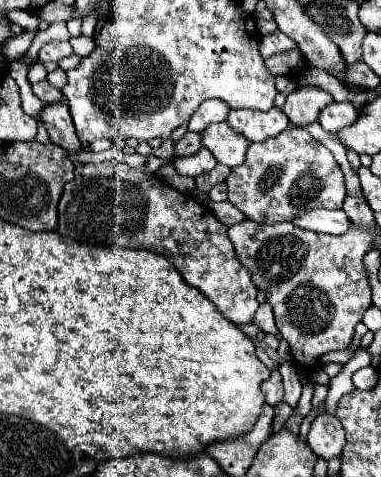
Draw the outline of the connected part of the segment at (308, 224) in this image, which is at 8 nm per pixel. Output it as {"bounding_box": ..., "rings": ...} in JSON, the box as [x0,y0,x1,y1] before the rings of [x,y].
{"bounding_box":[293,209,351,235],"rings":[[[323,209],[307,211],[307,213],[301,213],[293,223],[301,229],[331,233],[331,235],[343,235],[351,227],[349,217],[345,217],[341,209],[339,211],[323,211]]]}

